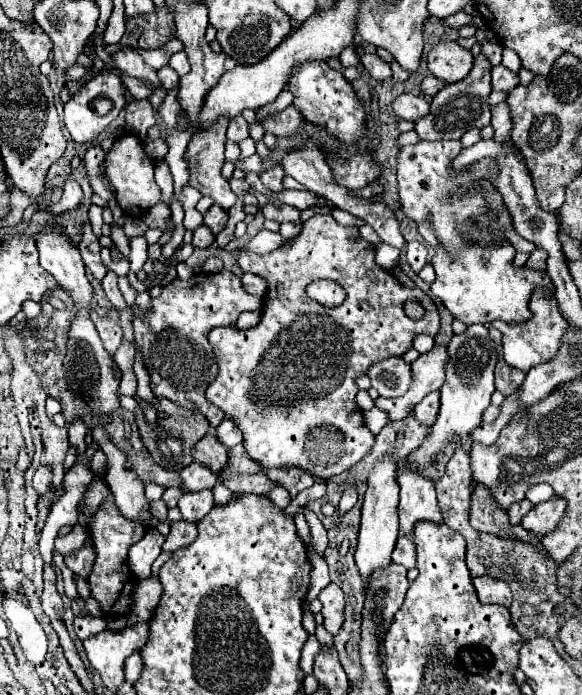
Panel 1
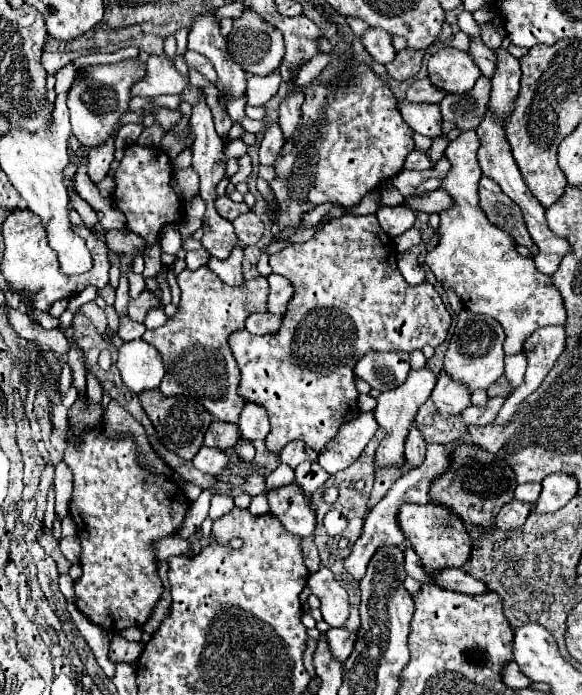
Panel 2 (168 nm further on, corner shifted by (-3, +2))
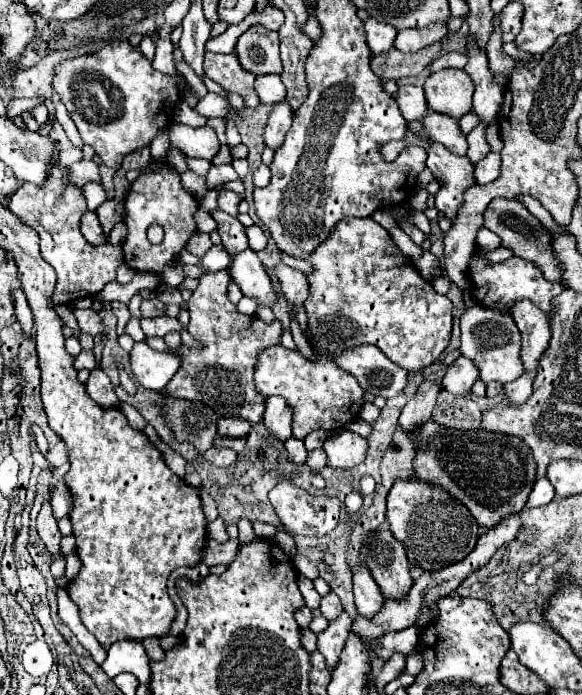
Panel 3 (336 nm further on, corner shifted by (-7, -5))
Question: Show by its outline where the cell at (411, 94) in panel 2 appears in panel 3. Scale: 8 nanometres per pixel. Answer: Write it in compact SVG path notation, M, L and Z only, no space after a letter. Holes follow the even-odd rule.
M399 85L399 89L397 89L393 99L399 105L399 109L401 109L401 113L403 113L403 117L407 121L423 119L423 115L427 113L427 101L425 101L423 87Z

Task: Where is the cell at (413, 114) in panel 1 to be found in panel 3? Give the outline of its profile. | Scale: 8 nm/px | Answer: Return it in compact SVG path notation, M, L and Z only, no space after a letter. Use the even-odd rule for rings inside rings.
M429 111L423 119L425 131L431 139L437 143L445 145L451 153L455 155L465 155L467 153L467 137L459 127L457 119L451 119L447 115L439 115L435 111Z

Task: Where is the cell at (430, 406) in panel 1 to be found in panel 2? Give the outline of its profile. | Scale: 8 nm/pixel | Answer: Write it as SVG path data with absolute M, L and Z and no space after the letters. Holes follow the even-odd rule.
M441 372L431 392L431 400L441 416L457 416L471 404L471 394L459 382Z

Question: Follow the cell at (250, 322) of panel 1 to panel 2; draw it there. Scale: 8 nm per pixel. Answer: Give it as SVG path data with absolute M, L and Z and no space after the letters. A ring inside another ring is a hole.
M263 312L263 314L251 314L251 316L247 318L245 330L247 330L247 332L253 332L253 334L271 334L271 332L275 332L279 326L281 326L281 316Z

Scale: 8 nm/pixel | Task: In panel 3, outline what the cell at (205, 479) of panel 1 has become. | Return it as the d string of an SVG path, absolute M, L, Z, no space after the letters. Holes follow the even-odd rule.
M211 447L211 449L207 449L207 453L203 457L217 467L229 467L235 463L237 453L233 449L227 449L227 447Z

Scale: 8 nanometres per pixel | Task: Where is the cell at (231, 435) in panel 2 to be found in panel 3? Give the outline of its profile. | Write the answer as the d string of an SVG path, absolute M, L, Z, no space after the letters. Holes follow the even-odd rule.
M221 417L217 423L217 433L219 435L229 435L229 437L245 437L251 429L251 423L245 419L227 419Z

